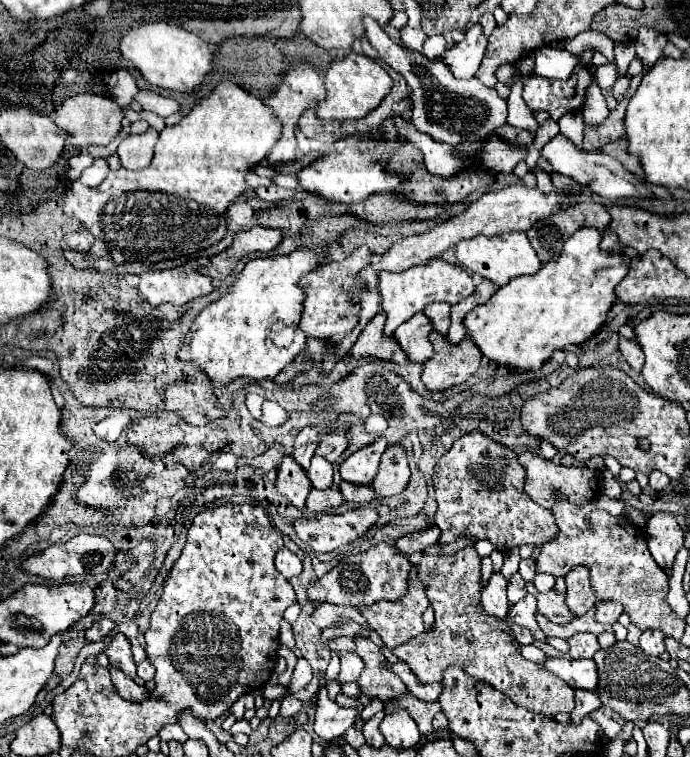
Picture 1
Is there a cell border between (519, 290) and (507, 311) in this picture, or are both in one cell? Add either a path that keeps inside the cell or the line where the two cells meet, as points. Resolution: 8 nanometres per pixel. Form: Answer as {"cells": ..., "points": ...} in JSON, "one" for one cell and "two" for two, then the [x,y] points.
{"cells":"one","points":[[510,301]]}

